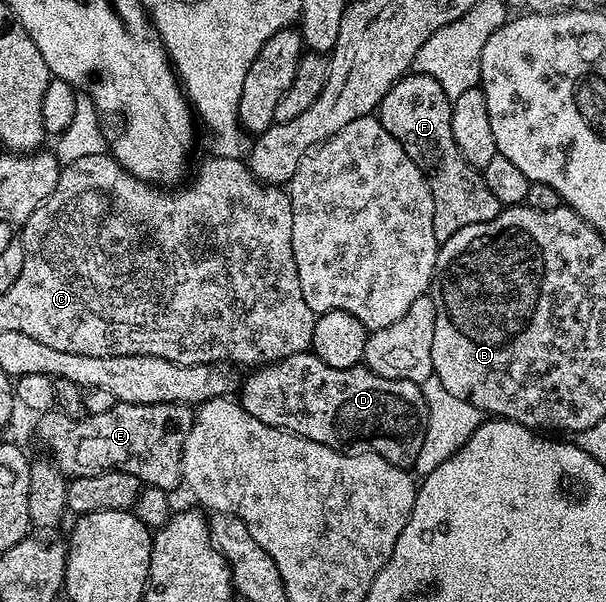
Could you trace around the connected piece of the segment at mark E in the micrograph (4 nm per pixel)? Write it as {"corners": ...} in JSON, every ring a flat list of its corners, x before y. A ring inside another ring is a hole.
{"corners":[[119,403,105,413,89,415,79,419,70,419,65,412,54,409,44,412,37,423,37,435,46,447,53,464,66,477,79,475,98,475,100,471,122,471,131,473,142,484,157,487,168,493,173,493,182,486,181,458,183,445,187,441,187,433,193,424,195,411,192,406,183,403]]}

